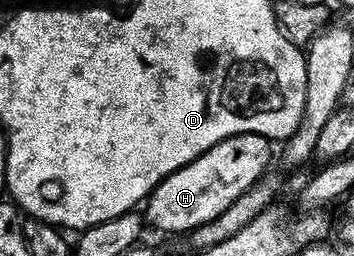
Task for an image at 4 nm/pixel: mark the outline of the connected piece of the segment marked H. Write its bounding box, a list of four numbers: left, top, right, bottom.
[143,134,270,234]

